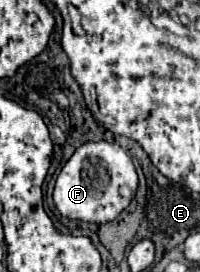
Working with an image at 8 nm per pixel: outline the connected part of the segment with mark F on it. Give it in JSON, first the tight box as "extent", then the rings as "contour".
{"extent":[54,140,138,224],"contour":[[[106,140],[82,144],[64,164],[56,178],[54,204],[62,216],[70,220],[84,220],[104,224],[114,220],[134,198],[138,188],[138,174],[132,158],[118,144]]]}

